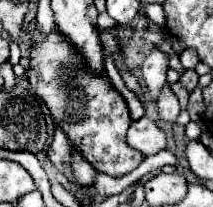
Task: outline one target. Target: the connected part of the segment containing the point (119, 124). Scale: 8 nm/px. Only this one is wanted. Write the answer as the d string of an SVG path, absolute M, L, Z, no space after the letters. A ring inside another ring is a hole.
M35 22L29 24L33 36L31 50L31 68L27 70L27 78L31 88L43 102L49 106L53 120L65 130L67 138L75 142L75 146L83 148L83 156L99 170L111 176L123 176L135 170L143 156L137 150L131 150L125 142L127 128L131 126L131 116L123 96L109 84L107 78L87 78L87 74L79 74L75 70L75 60L71 58L71 50L67 50L67 42L55 34L55 30L47 36L41 36L35 30Z

